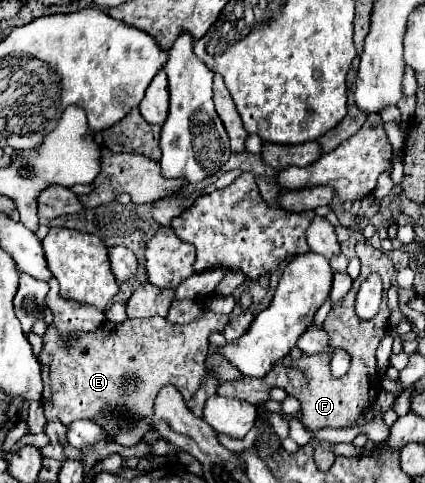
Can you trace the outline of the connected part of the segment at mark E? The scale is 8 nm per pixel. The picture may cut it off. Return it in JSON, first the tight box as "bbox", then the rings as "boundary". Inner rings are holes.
{"bbox":[39,309,229,425],"boundary":[[[205,309],[205,315],[189,325],[175,325],[163,317],[153,319],[127,319],[123,323],[105,321],[97,331],[83,333],[75,331],[69,337],[63,337],[55,325],[47,327],[43,335],[43,347],[39,353],[41,361],[41,379],[43,379],[43,399],[41,405],[45,409],[45,419],[59,419],[63,425],[71,425],[77,419],[97,419],[113,413],[115,409],[125,409],[139,419],[153,415],[153,403],[161,387],[173,385],[181,391],[181,395],[189,401],[193,393],[201,387],[207,371],[205,357],[209,353],[209,335],[213,331],[223,331],[229,323],[227,315],[217,315]]]}

